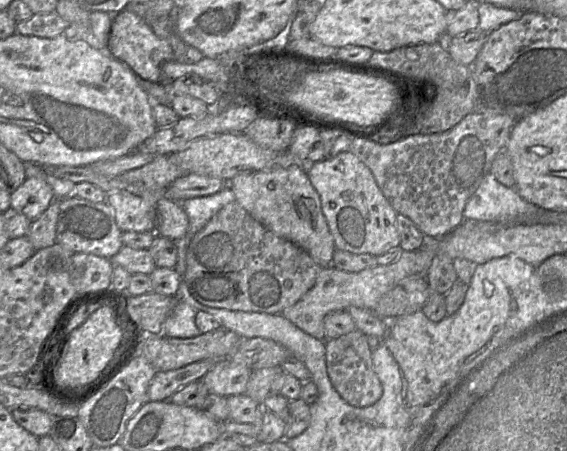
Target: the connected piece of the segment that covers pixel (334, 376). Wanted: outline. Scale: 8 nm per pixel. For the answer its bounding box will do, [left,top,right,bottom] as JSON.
[326,329,382,407]

